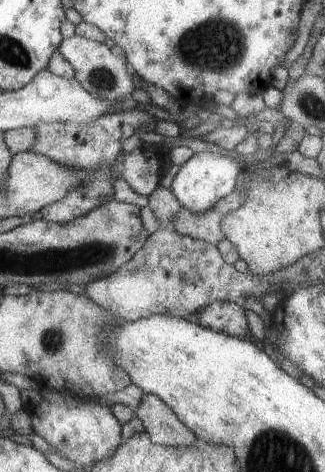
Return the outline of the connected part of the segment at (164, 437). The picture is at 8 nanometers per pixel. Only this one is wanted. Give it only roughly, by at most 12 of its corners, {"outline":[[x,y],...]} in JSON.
{"outline":[[160,396],[136,415],[155,444],[191,446],[195,433]]}

